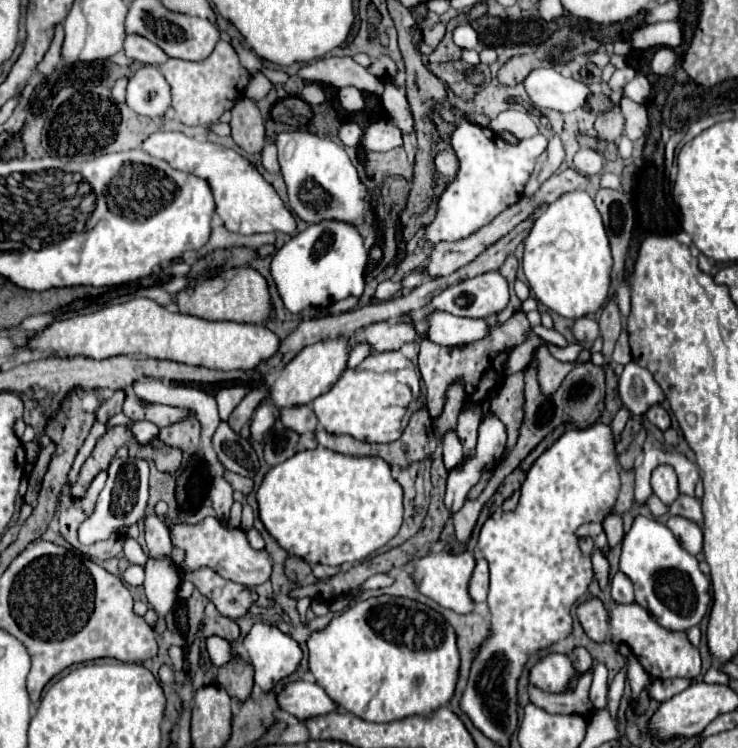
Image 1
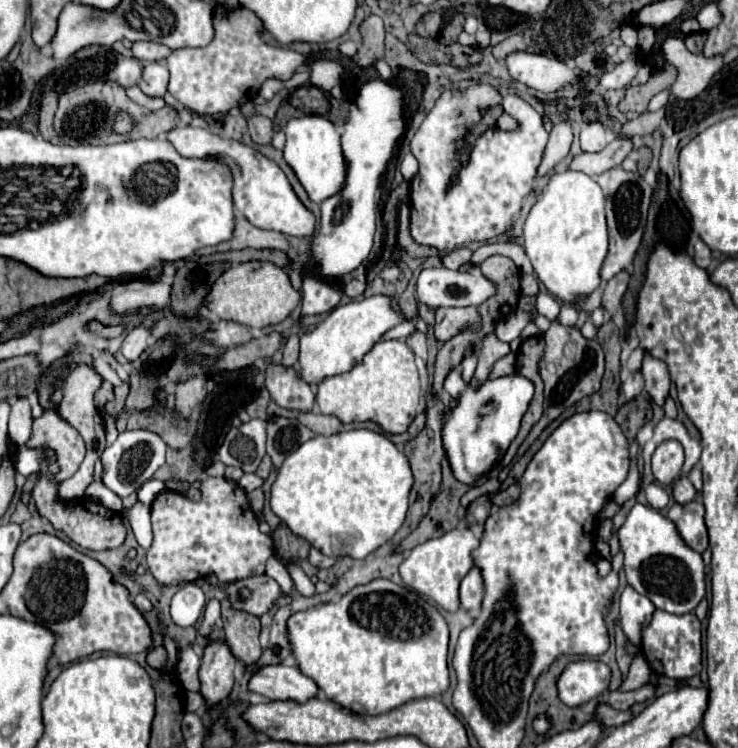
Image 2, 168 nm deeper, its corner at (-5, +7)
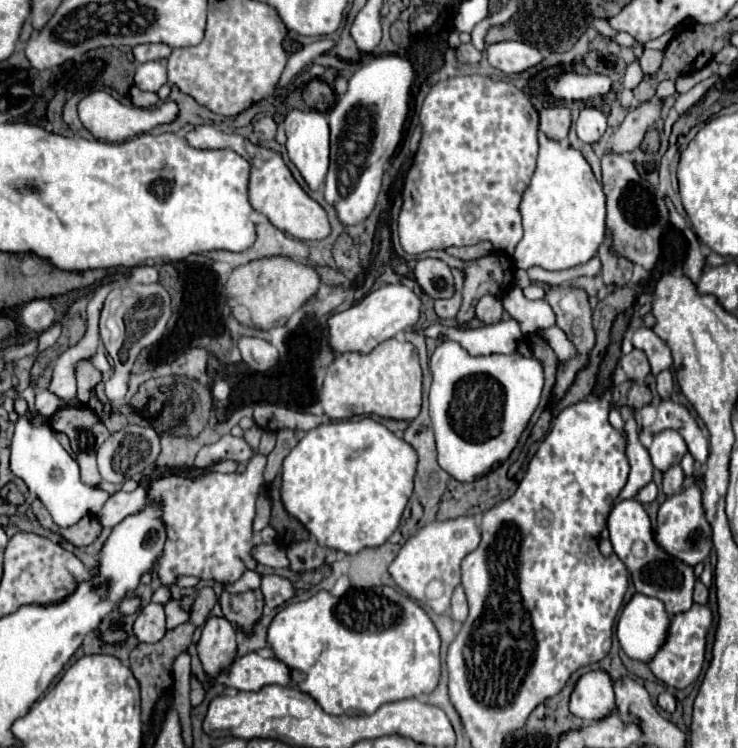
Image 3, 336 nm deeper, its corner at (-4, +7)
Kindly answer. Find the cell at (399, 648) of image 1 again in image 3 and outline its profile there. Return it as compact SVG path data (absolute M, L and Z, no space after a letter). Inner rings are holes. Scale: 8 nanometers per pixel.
M392 586L352 588L350 592L346 592L340 598L332 596L326 590L320 590L318 594L314 594L312 598L308 598L304 602L292 602L274 616L274 620L272 620L270 628L268 628L268 642L270 642L276 658L290 668L292 682L302 692L310 694L328 714L338 714L338 712L344 712L344 710L354 710L354 712L360 712L360 714L374 714L382 704L434 692L434 688L438 686L438 680L440 680L440 634L434 628L434 622L430 620L430 616L424 612L424 608L416 600L412 600L410 596L406 596L406 592L402 592L398 588L392 588Z

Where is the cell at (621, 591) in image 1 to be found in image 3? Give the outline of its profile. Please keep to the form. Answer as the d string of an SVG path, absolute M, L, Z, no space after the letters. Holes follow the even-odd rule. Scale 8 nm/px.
M634 594L630 598L630 602L622 608L620 620L618 620L618 640L622 650L630 656L636 658L640 662L648 662L652 660L652 656L656 654L656 650L664 644L666 632L668 632L668 624L670 624L670 616L664 610L664 604L658 598L650 598L644 594Z

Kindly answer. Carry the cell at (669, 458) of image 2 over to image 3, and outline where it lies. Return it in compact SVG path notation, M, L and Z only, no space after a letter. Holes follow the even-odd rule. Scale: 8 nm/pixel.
M664 430L654 436L654 442L648 448L648 452L650 452L654 468L660 472L666 472L670 466L680 464L680 460L688 452L688 448L686 448L686 442L682 440L682 436L678 436L678 432Z

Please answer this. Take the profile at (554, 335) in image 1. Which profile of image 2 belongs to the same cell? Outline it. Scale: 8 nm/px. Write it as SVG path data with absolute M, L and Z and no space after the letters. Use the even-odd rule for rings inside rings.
M539 292L535 296L535 306L537 306L537 312L549 320L555 320L559 316L559 308L561 308L561 304L547 292Z

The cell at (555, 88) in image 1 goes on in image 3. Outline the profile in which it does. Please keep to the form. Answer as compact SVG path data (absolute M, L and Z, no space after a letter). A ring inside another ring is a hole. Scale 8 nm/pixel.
M498 42L488 46L488 60L504 74L520 74L538 66L544 56L524 42Z

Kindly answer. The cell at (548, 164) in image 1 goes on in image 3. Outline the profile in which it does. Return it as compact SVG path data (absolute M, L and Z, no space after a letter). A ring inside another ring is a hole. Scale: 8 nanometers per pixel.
M544 108L540 112L540 130L550 136L550 140L566 140L570 132L570 110L568 108Z

